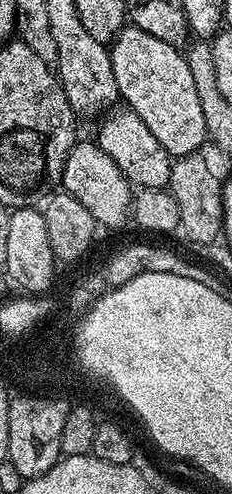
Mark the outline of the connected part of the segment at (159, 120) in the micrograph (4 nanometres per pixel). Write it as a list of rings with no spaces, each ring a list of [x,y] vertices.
[[[127,27],[114,38],[110,49],[112,67],[116,75],[116,87],[118,96],[140,119],[144,119],[148,131],[156,135],[160,147],[168,151],[171,158],[177,159],[195,153],[207,144],[208,138],[204,127],[204,114],[200,108],[200,99],[196,95],[196,86],[192,79],[192,71],[188,71],[185,52],[177,45],[164,43],[164,39],[156,39],[148,31],[140,31],[133,27]]]

